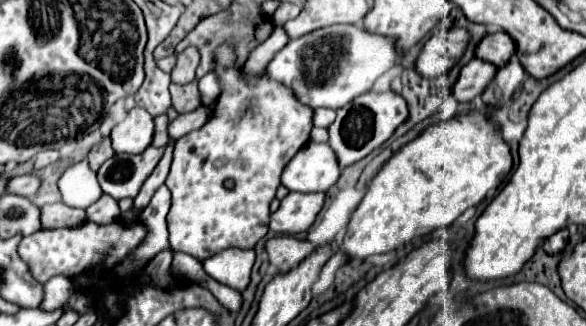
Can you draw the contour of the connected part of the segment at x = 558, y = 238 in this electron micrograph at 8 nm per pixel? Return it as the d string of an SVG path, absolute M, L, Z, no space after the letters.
M562 228L560 232L552 234L552 238L544 240L542 248L544 248L548 254L556 254L556 252L562 252L562 250L564 250L566 242L568 242L568 230L566 230L566 228Z

